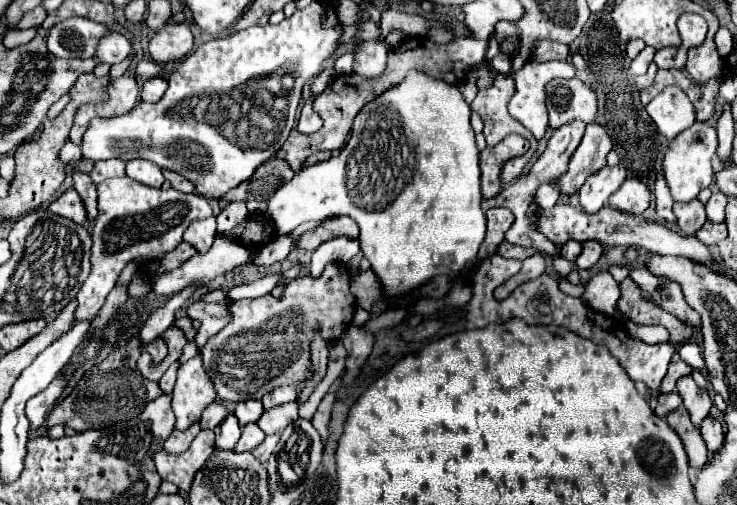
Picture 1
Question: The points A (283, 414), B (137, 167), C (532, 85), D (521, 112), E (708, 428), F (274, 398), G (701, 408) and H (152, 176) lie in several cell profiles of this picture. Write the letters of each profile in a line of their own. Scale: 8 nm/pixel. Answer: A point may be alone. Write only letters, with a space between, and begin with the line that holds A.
A
B H
C D
E
F
G

